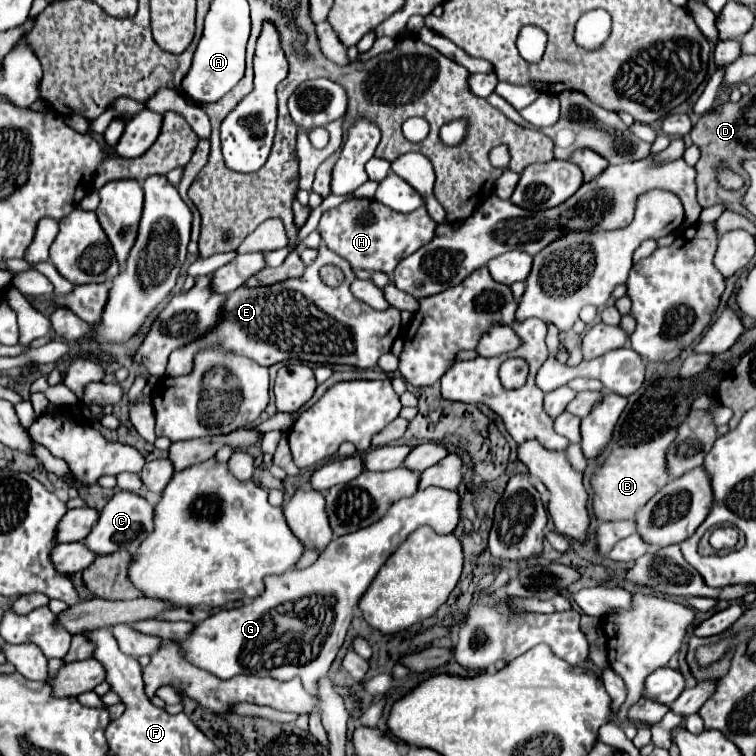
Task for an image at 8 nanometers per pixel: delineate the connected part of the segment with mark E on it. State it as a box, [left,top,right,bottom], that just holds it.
[166,246,400,376]

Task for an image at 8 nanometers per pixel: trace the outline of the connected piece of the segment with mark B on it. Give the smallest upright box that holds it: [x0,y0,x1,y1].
[592,430,678,520]

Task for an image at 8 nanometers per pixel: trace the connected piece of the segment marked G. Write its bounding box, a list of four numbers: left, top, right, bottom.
[180,488,460,690]

